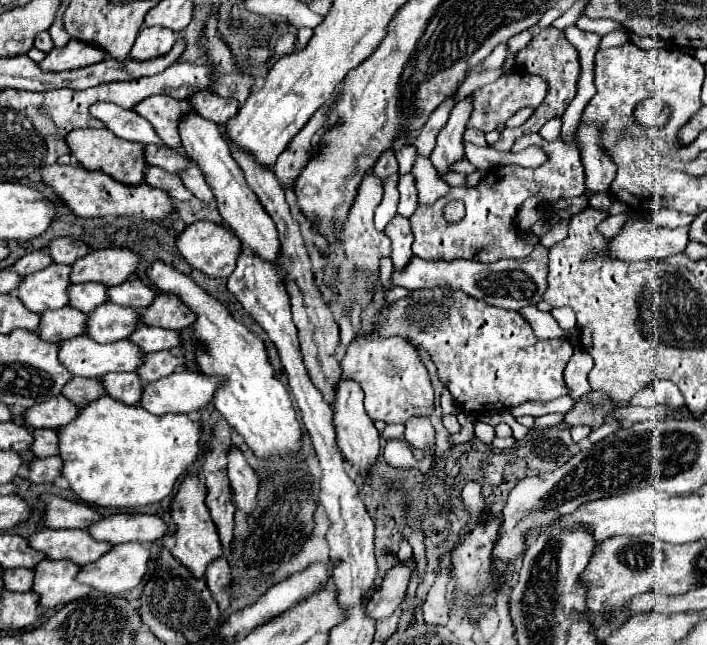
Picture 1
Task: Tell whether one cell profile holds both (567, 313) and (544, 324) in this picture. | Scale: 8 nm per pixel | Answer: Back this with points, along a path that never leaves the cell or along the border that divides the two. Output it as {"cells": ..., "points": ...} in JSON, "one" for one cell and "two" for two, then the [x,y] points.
{"cells":"two","points":[[549,313],[557,321],[558,325],[562,329],[565,329],[566,331],[573,331],[573,329],[577,328]]}

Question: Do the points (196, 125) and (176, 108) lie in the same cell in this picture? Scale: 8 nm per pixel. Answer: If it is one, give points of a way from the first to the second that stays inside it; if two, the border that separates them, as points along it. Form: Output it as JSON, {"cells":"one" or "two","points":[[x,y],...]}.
{"cells":"two","points":[[181,150],[182,141],[179,133],[179,125],[186,116],[189,116],[190,114],[197,114]]}

